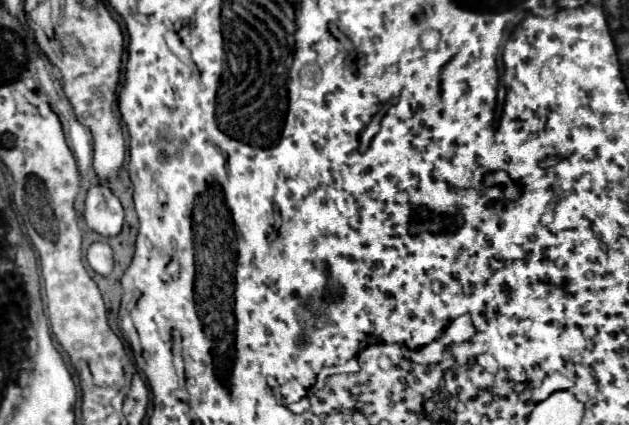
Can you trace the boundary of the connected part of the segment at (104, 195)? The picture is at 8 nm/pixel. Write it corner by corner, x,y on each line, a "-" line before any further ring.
97,184
87,190
83,218
97,234
117,236
123,226
123,206
105,184

